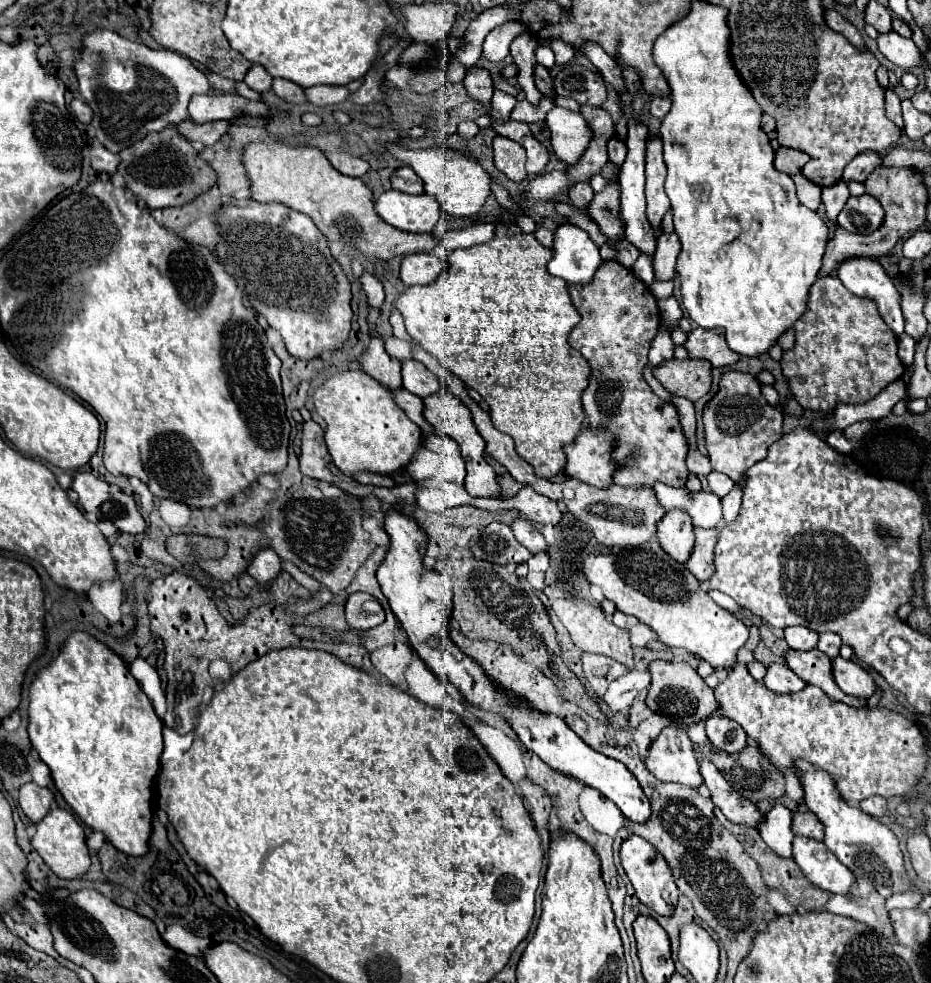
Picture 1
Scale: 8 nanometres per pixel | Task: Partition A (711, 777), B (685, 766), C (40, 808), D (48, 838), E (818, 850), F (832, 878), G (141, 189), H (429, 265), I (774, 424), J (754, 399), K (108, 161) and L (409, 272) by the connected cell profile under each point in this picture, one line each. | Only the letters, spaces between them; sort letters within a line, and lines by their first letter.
A
B
C
D
E F
G
H L
I J
K

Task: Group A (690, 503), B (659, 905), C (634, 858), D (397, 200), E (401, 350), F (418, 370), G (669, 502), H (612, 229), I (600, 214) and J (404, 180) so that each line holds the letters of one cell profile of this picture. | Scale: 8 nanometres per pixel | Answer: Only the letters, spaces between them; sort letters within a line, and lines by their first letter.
A G
B C
D
E
F
H I
J

